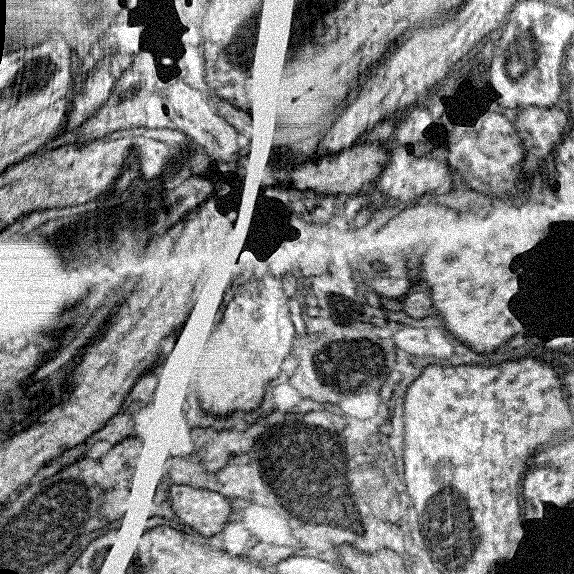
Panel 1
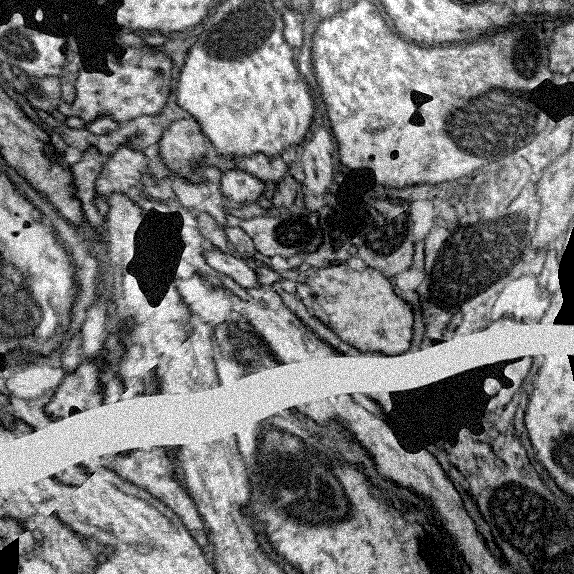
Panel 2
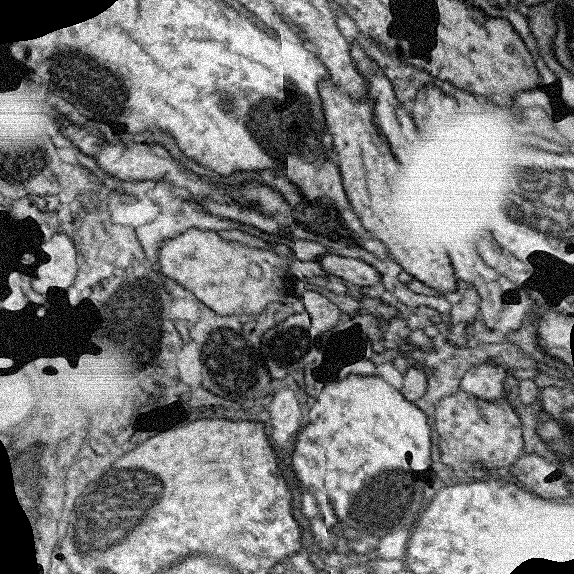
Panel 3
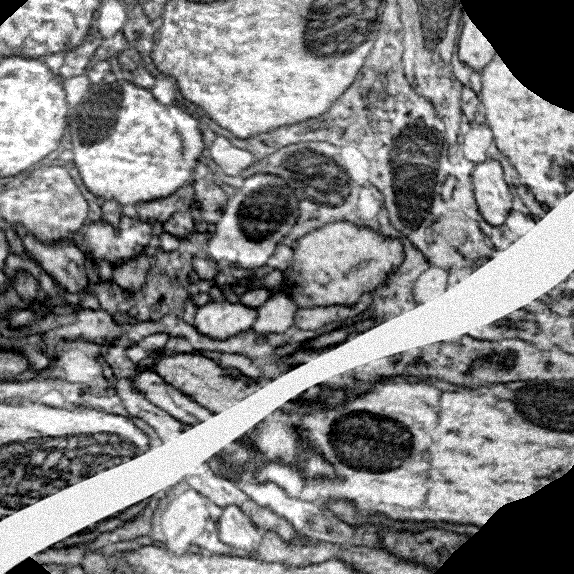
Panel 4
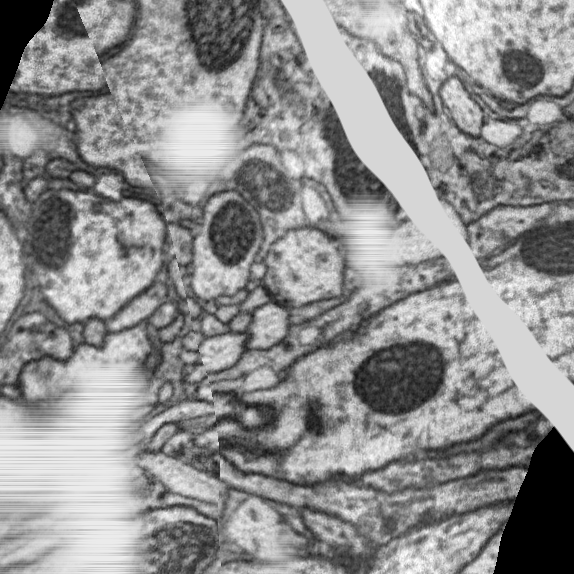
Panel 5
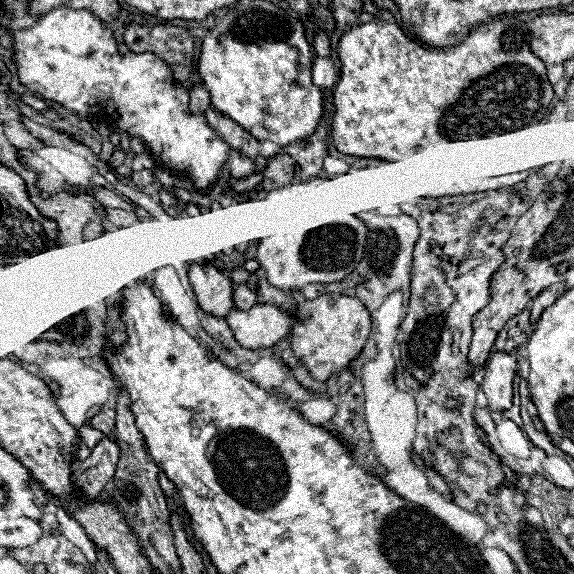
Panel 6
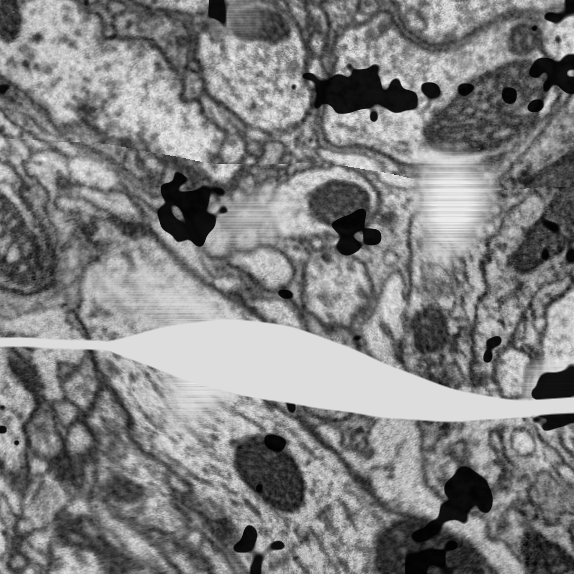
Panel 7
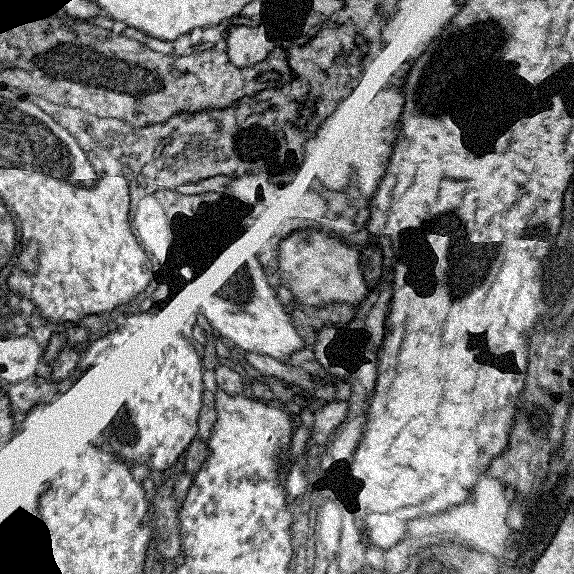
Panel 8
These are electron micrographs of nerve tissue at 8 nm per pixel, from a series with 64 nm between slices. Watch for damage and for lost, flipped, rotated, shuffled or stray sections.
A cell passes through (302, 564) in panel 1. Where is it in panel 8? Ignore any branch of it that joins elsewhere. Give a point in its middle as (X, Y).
(76, 4)

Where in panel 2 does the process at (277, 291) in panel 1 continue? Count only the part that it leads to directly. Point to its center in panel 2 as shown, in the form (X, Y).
(360, 307)

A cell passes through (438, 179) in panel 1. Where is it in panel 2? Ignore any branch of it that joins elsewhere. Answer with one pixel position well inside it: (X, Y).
(121, 174)

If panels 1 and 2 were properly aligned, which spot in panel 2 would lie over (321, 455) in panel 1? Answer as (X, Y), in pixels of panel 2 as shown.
(465, 242)

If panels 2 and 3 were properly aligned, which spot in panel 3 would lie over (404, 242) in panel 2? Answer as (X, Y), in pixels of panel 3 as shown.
(203, 347)

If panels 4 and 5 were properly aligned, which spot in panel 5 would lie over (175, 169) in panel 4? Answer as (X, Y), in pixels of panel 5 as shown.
(148, 261)

